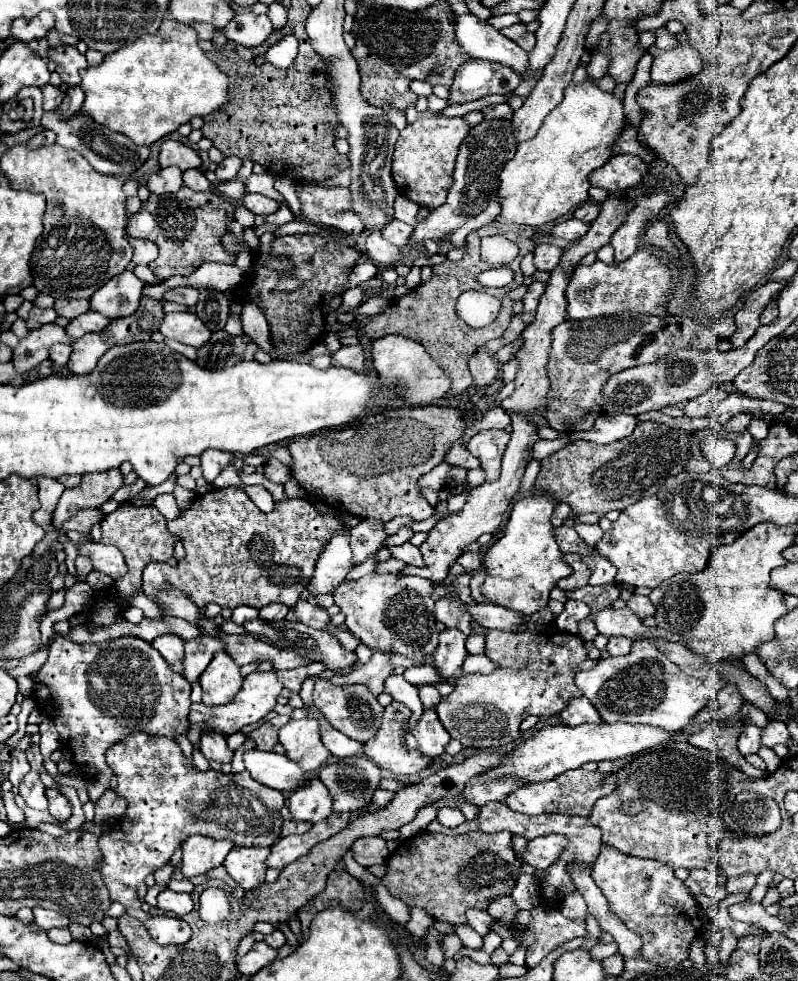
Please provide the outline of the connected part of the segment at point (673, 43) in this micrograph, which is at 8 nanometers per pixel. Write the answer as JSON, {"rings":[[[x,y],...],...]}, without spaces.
{"rings":[[[664,27],[656,29],[656,35],[658,35],[658,39],[656,39],[656,47],[658,47],[658,49],[662,49],[662,51],[672,51],[672,49],[678,47],[676,37],[670,35]]]}

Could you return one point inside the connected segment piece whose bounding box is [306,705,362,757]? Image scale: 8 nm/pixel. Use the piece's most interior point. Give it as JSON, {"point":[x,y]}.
{"point":[340,746]}

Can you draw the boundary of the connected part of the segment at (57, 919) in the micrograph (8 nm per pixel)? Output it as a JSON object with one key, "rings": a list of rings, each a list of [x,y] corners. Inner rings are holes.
{"rings":[[[34,907],[32,913],[34,913],[34,923],[36,923],[40,929],[44,929],[44,931],[48,931],[48,929],[52,929],[52,927],[68,929],[68,925],[70,925],[68,917],[56,913],[56,911],[48,911],[48,909],[42,909],[42,907]]]}

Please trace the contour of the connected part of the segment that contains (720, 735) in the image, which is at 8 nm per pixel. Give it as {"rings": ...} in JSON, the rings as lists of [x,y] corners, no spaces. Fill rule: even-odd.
{"rings":[[[736,721],[734,725],[708,723],[708,725],[704,725],[704,729],[690,735],[688,741],[700,749],[708,749],[708,751],[716,753],[716,757],[726,759],[730,765],[736,765],[736,769],[740,769],[748,777],[764,777],[762,771],[758,771],[756,767],[746,763],[746,759],[740,755],[740,751],[736,751],[736,741],[738,741],[744,725],[746,725],[746,721]]]}

